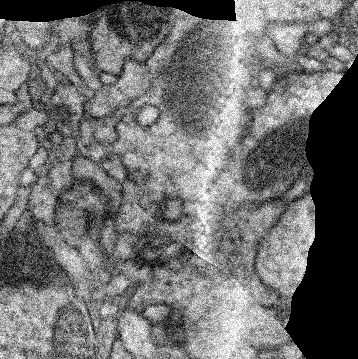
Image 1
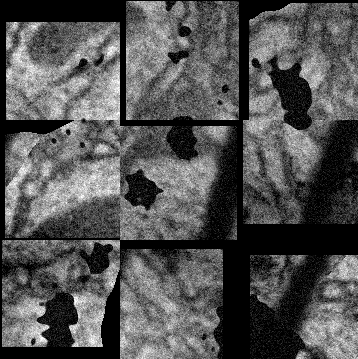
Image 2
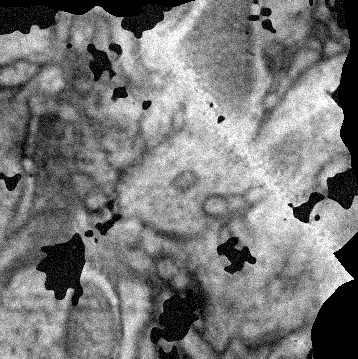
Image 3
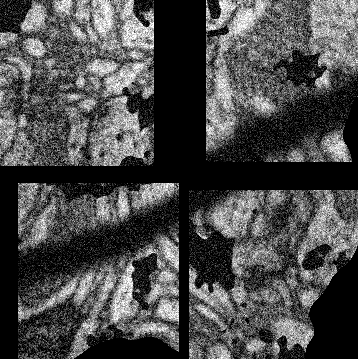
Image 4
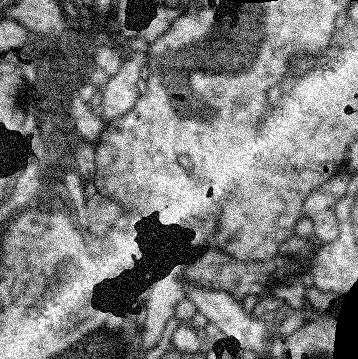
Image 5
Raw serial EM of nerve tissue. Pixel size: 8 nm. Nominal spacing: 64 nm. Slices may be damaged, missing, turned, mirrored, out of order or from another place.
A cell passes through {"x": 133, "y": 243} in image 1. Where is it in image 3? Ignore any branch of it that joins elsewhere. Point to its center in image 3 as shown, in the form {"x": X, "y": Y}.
{"x": 126, "y": 230}

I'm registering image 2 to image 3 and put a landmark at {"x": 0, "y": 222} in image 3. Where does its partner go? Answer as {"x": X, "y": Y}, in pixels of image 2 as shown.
{"x": 135, "y": 97}

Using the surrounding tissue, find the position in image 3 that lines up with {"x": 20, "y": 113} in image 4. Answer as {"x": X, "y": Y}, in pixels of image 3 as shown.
{"x": 26, "y": 159}

